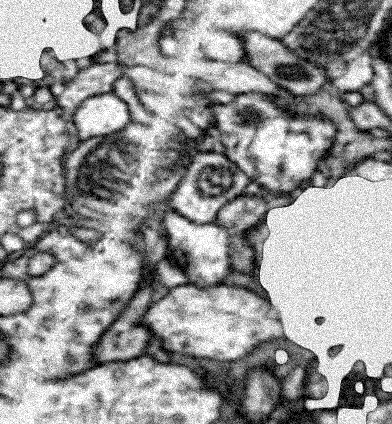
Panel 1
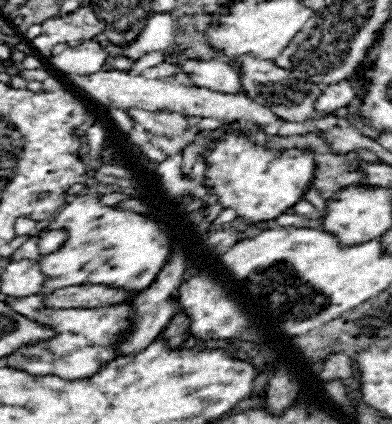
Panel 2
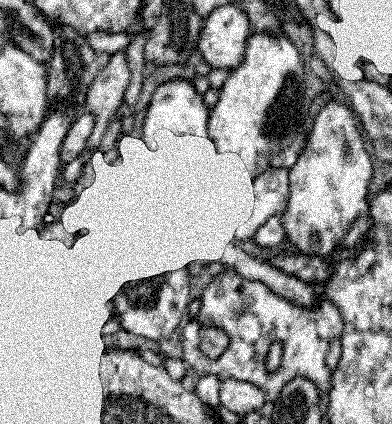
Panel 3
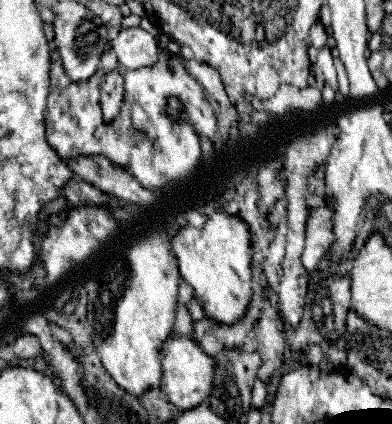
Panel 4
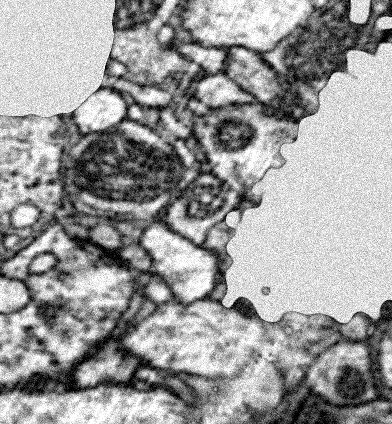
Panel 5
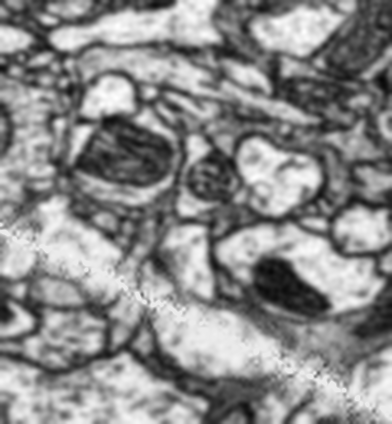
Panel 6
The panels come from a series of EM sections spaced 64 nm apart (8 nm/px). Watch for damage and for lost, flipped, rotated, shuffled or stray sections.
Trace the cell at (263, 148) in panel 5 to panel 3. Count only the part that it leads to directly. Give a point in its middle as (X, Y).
(177, 123)

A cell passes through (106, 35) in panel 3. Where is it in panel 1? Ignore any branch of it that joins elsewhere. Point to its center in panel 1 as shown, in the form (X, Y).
(359, 73)

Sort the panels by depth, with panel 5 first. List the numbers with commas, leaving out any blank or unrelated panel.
5, 1, 2, 6, 4, 3

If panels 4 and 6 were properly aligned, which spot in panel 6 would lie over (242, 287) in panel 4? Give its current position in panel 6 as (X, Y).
(294, 163)

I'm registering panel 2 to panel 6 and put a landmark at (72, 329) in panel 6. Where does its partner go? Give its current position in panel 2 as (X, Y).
(96, 327)

